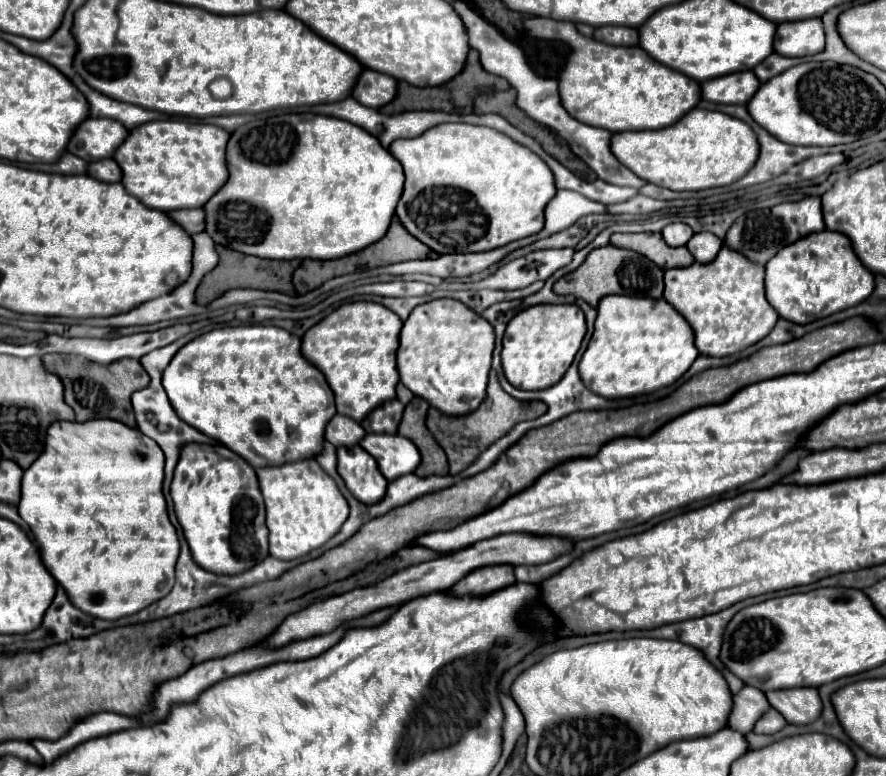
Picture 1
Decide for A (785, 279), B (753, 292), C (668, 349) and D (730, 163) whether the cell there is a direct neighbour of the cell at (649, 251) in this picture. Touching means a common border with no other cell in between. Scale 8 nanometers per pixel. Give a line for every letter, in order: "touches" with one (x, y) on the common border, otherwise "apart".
A: apart
B: touches (679, 267)
C: apart
D: apart

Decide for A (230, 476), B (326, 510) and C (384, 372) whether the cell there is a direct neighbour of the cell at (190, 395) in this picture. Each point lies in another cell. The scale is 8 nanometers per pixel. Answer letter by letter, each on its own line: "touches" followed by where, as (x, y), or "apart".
A: touches (237, 454)
B: touches (285, 463)
C: touches (321, 373)

